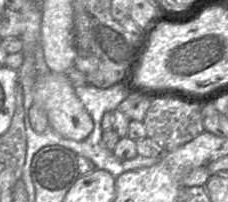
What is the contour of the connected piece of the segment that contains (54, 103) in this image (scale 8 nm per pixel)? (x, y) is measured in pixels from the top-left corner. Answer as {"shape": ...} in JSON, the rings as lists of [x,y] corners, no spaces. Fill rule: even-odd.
{"shape":[[[52,71],[44,75],[37,74],[33,86],[33,103],[44,110],[49,126],[65,138],[82,141],[93,130],[93,120],[65,74]]]}

